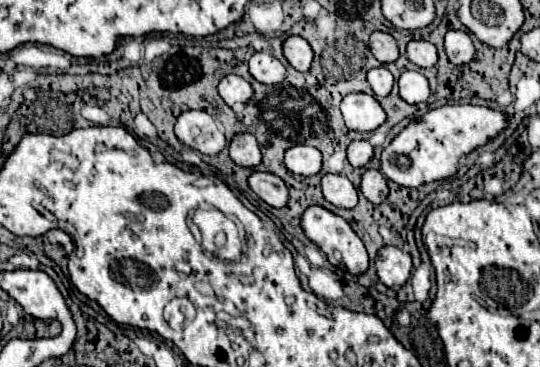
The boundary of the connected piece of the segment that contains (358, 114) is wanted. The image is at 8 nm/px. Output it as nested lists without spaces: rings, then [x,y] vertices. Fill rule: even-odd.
[[[348,93],[340,103],[340,111],[346,127],[354,131],[372,131],[386,121],[380,103],[366,93]]]

